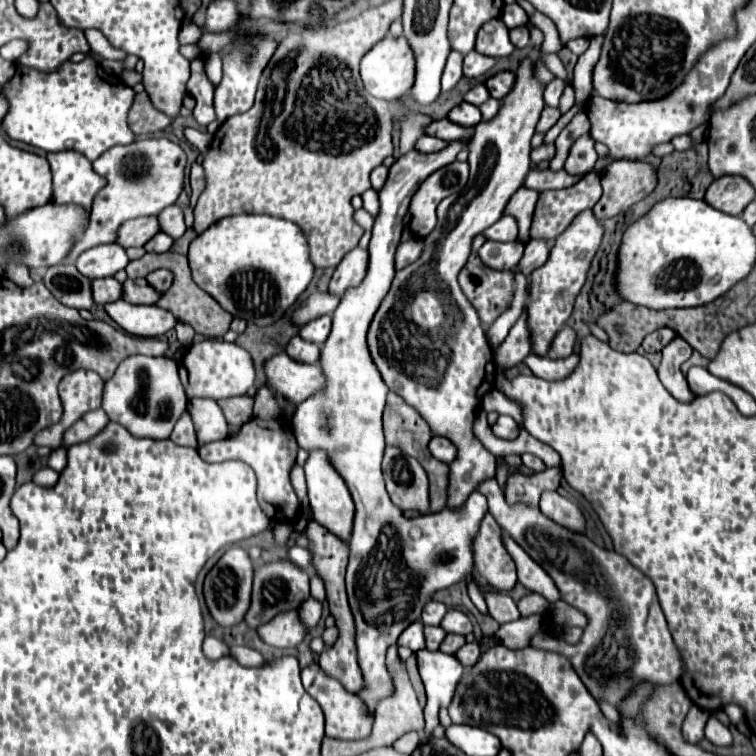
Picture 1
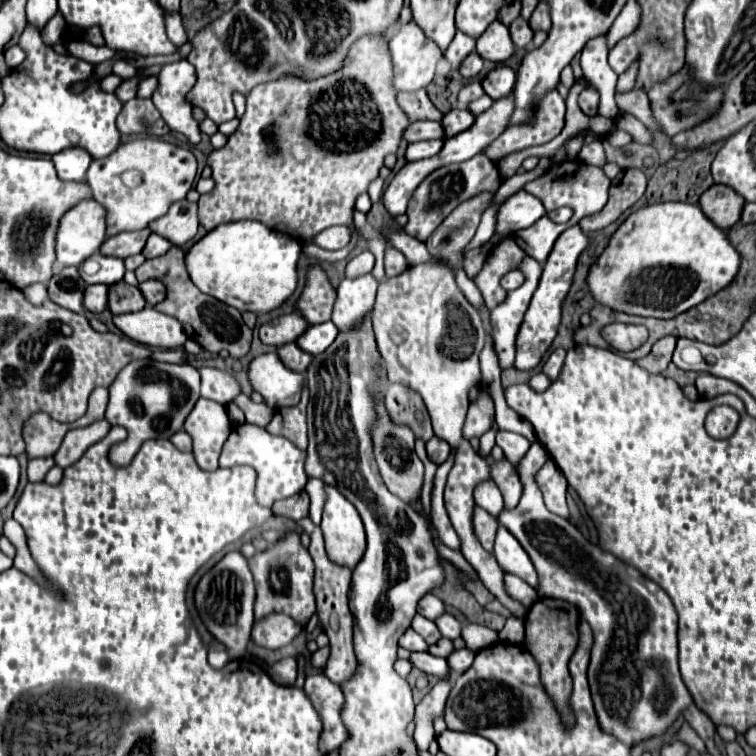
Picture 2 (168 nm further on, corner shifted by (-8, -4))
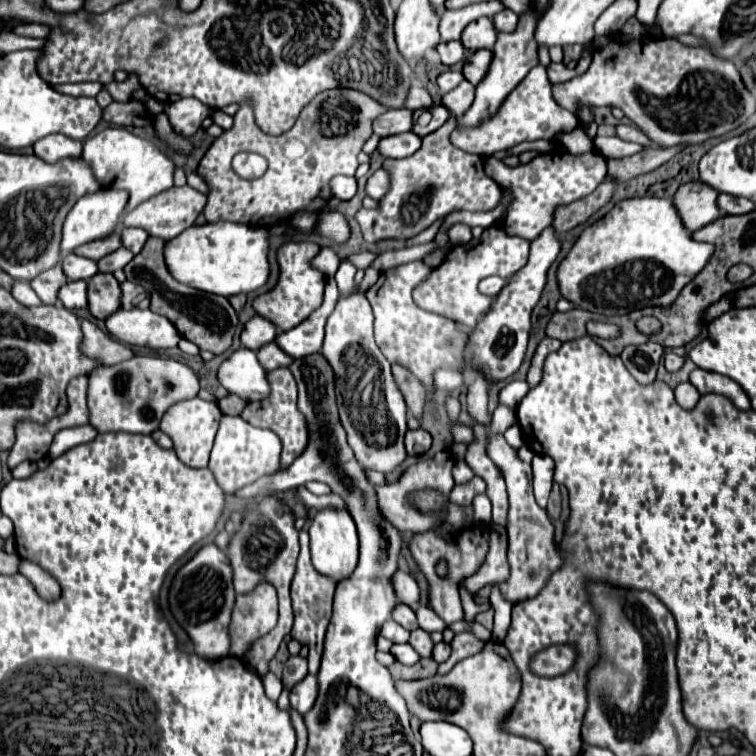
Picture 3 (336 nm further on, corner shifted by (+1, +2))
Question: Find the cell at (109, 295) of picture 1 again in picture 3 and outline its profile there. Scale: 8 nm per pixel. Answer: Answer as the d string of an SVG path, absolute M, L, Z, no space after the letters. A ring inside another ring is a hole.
M77 280L63 284L63 288L59 288L59 300L67 310L87 308L87 282Z

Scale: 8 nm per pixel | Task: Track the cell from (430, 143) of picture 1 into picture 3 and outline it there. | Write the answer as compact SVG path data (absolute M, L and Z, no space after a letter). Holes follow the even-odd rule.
M403 132L399 136L387 136L379 140L379 154L385 158L407 158L421 148L421 138L413 132Z

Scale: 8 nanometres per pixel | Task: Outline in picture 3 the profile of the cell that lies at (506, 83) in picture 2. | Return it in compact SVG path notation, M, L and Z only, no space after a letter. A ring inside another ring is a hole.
M479 50L479 52L473 52L467 60L465 60L465 66L463 66L463 76L471 82L471 84L479 84L481 78L487 74L489 70L489 64L491 64L491 50Z

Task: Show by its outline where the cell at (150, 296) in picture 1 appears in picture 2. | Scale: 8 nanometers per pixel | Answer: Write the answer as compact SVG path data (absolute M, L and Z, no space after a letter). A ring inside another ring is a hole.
M124 280L110 286L108 296L108 308L112 314L124 314L124 312L136 312L146 306L144 296L140 294L138 286L128 286Z

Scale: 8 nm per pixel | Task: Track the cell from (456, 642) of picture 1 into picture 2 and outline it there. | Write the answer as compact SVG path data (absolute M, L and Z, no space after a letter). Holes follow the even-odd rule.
M442 638L442 640L438 640L438 644L434 644L434 646L428 648L430 654L442 656L442 658L448 658L448 654L452 654L452 650L454 650L454 644L448 638Z

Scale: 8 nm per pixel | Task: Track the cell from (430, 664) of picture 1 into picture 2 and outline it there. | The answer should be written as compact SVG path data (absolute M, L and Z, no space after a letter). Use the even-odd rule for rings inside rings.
M414 652L410 662L420 668L422 672L426 674L432 674L436 678L450 678L452 670L448 670L448 660L444 658L438 658L438 656L432 656L428 652Z

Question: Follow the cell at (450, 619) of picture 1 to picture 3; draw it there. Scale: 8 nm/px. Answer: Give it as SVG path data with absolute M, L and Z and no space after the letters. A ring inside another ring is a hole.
M419 606L415 614L417 614L417 624L421 630L425 632L443 632L445 630L445 622L429 606Z

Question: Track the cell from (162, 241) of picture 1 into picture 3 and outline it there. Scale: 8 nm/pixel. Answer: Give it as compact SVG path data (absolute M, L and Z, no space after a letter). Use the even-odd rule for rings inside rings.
M121 228L121 236L123 236L123 248L131 250L133 254L139 254L145 240L149 238L149 234L143 232L143 228Z

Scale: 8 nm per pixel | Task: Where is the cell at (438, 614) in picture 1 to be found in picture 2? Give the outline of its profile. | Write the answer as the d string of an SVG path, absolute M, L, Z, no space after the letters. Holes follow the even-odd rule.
M426 594L426 598L422 598L418 604L418 612L428 620L436 620L440 614L444 614L444 604L434 594Z

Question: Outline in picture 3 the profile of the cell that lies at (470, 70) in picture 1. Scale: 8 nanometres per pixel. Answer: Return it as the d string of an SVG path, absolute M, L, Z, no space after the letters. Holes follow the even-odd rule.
M451 40L451 42L447 42L447 44L439 42L439 44L437 44L437 52L439 52L441 62L443 62L445 66L453 66L453 64L457 64L457 62L461 62L461 60L465 58L463 44L461 44L461 42L455 42L455 40Z

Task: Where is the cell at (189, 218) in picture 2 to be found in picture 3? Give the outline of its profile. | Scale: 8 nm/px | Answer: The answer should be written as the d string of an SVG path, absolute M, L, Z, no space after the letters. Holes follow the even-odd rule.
M185 184L181 188L173 186L167 192L161 192L159 196L153 196L151 200L139 204L139 208L135 208L135 212L123 214L123 226L137 226L137 228L143 228L149 236L171 240L171 238L179 236L185 228L195 224L197 216L203 212L205 204L207 204L207 196L193 190L189 184Z

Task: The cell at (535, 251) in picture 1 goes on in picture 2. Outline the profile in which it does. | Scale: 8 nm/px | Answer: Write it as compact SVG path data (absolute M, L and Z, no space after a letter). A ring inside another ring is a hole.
M510 270L508 274L502 276L502 288L504 290L514 290L518 286L522 286L524 282L524 274L520 270Z

